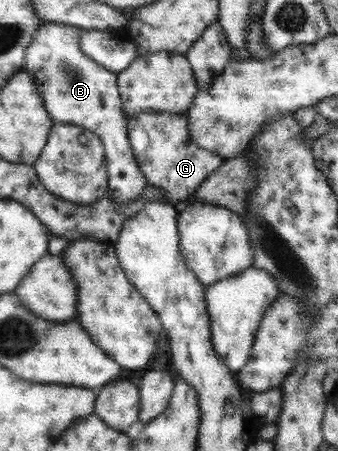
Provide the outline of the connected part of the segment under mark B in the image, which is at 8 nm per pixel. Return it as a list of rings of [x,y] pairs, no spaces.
[[[42,22],[26,48],[22,70],[37,77],[45,108],[54,123],[78,125],[102,140],[107,163],[107,195],[118,206],[126,206],[142,195],[147,181],[129,142],[117,74],[92,61],[80,49],[81,32],[73,25]]]

